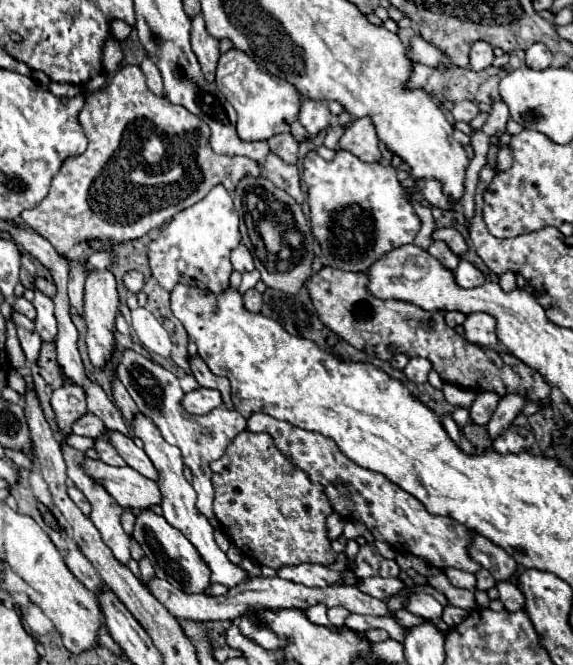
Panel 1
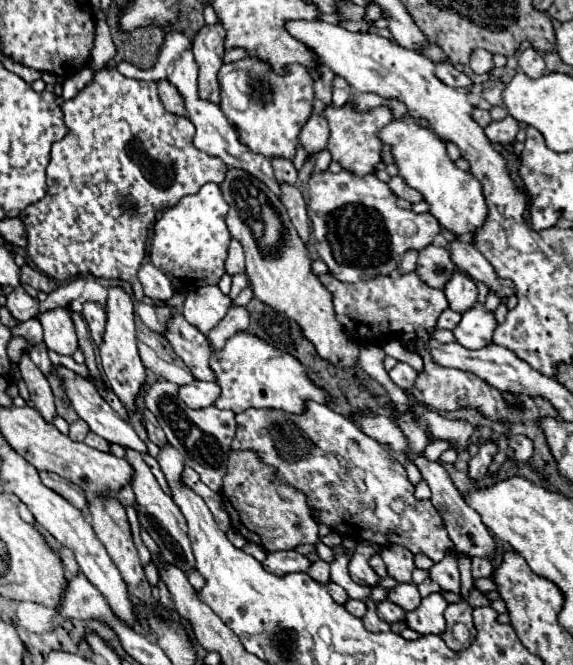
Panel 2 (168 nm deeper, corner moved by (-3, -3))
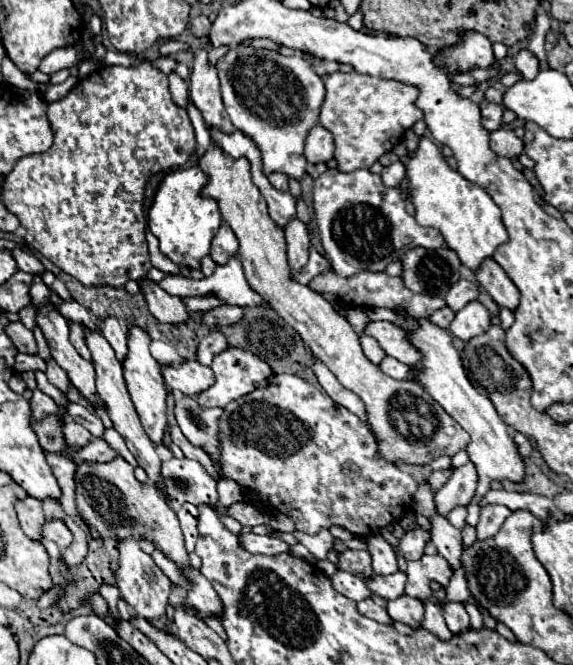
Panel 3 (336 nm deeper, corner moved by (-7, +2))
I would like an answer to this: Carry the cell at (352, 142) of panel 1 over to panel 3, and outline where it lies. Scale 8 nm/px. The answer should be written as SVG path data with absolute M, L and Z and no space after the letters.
M333 73L325 77L325 101L321 105L319 123L333 133L335 139L335 159L339 171L351 173L357 169L369 169L379 161L381 155L391 151L403 133L413 127L423 113L415 107L417 91L399 81L377 79L361 73Z

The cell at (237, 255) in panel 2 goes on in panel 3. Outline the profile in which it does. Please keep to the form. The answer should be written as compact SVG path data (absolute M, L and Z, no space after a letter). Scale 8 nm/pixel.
M221 223L213 243L211 243L211 259L217 265L227 265L227 261L231 257L235 257L239 251L239 241L235 237L235 233L231 231L231 227L227 227L227 223Z

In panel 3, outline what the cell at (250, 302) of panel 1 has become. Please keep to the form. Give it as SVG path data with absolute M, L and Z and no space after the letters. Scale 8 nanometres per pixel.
M213 329L209 331L201 343L199 343L199 349L197 349L197 361L203 363L203 365L209 365L213 361L213 357L223 351L223 347L227 347L227 337L225 333L221 333L219 329Z

